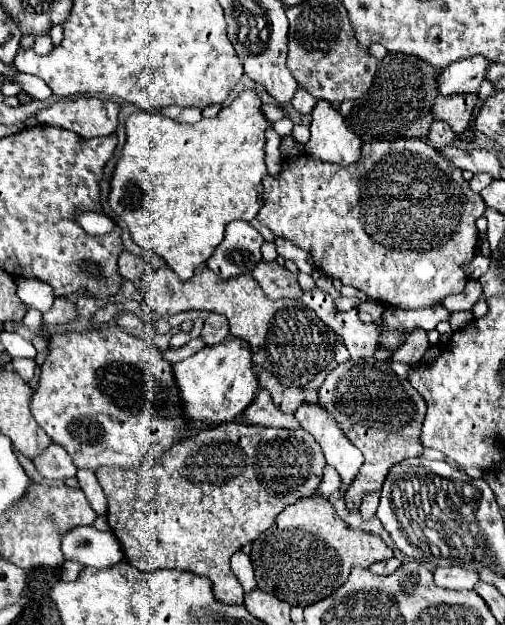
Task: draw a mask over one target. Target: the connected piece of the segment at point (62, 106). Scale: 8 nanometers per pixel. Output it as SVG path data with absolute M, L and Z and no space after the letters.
M73 97L59 99L51 107L39 111L35 117L43 125L61 127L77 133L79 137L93 139L111 135L117 129L117 115L121 105L99 97Z

